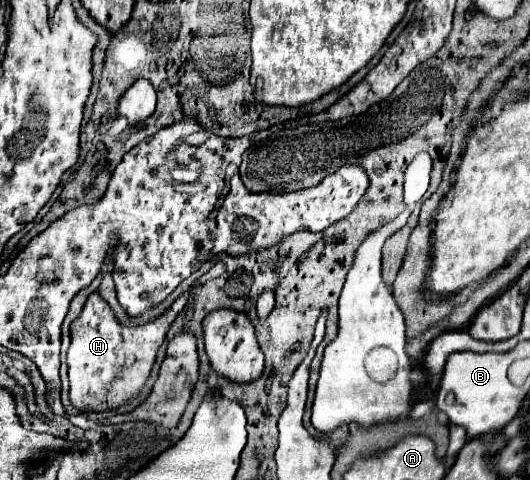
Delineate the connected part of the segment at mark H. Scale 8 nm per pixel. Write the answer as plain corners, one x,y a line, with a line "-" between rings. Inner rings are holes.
190,291
182,293
172,307
158,319
144,325
122,325
110,305
96,293
92,293
80,313
70,325
72,343
68,349
68,375
70,375
70,401
80,411
108,411
130,401
146,383
152,365
156,361
158,347
166,339
166,333
184,309

